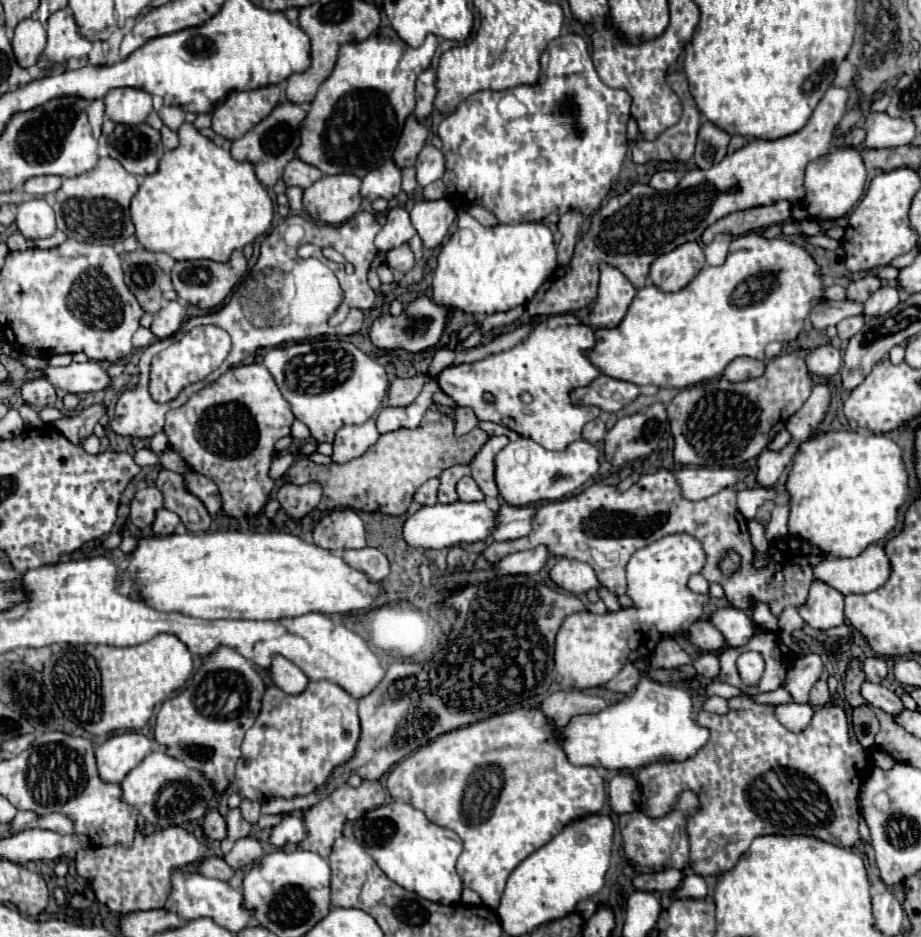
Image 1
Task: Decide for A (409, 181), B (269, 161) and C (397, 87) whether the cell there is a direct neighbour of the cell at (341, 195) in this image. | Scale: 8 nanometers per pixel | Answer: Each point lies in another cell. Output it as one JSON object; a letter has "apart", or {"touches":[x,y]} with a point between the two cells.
{"A":"apart","B":"apart","C":{"touches":[344,173]}}

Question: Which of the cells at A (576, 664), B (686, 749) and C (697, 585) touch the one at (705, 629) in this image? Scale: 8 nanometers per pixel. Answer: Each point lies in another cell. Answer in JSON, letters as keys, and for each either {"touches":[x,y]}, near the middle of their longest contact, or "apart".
{"A":{"touches":[688,629]},"B":"apart","C":"apart"}

